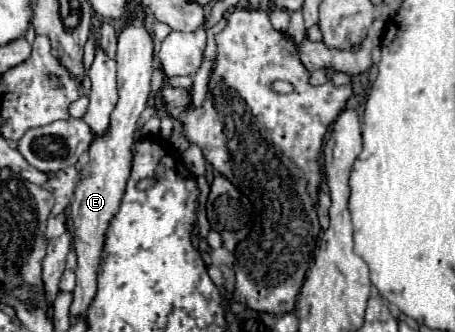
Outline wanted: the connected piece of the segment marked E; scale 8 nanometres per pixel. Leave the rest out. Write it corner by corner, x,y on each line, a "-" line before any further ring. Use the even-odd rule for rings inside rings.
129,16
127,24
119,32
119,48
117,48
117,90
119,102
111,114
111,128
105,136
95,138
87,162
81,168
81,180
75,188
75,196
71,202
71,220
73,220
73,248
77,252
77,286
73,290
71,316
85,316
97,294
97,272
101,264
101,252
105,246
105,232
121,206
121,198
125,194
125,184
131,172
131,144
133,132
139,120
139,114
147,106
149,98
149,82
153,74
153,38
145,28
145,22
137,16

